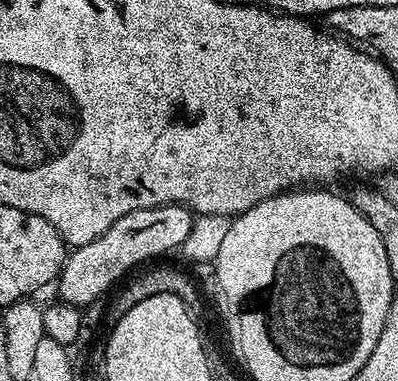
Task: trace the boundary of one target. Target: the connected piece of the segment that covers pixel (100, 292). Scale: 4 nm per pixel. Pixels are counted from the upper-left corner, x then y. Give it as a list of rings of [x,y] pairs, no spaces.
[[[156,206],[136,210],[115,220],[115,224],[111,224],[103,236],[91,240],[91,244],[83,244],[68,251],[55,283],[56,297],[78,308],[86,308],[96,298],[103,297],[105,293],[108,295],[130,273],[128,270],[132,266],[148,258],[157,258],[168,250],[176,251],[180,248],[187,238],[187,232],[191,232],[193,219],[194,215],[186,206]]]

